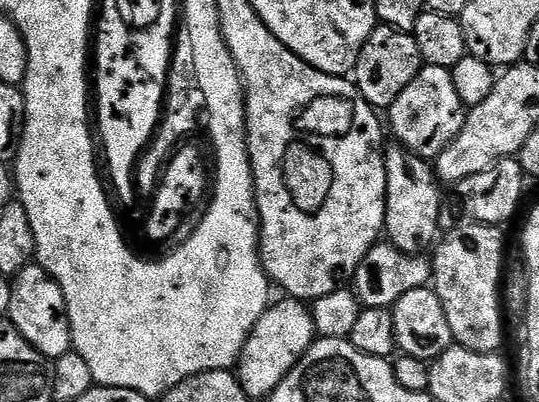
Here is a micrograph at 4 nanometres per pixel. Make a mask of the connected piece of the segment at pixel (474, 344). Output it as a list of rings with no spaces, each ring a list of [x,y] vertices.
[[[486,225],[486,231],[470,245],[468,255],[460,255],[456,239],[447,232],[448,243],[440,243],[444,247],[444,255],[435,248],[432,253],[433,291],[440,291],[439,299],[444,299],[444,311],[448,311],[448,323],[452,323],[452,335],[461,348],[471,349],[477,353],[498,353],[502,345],[502,301],[498,298],[498,284],[502,281],[502,232],[496,225]]]

